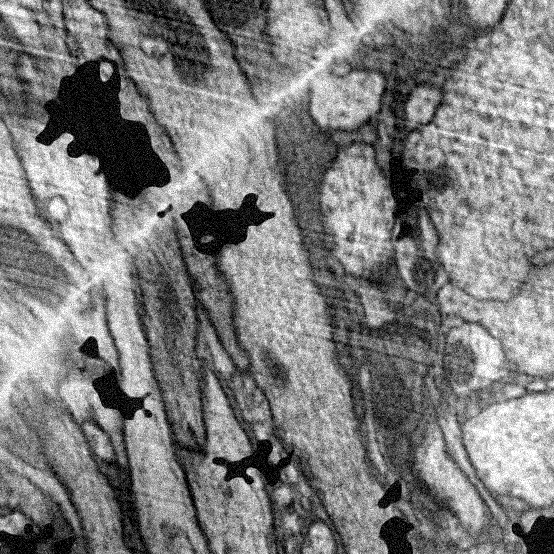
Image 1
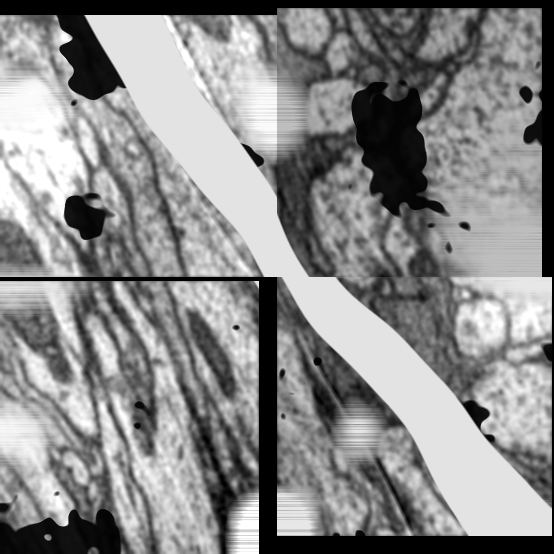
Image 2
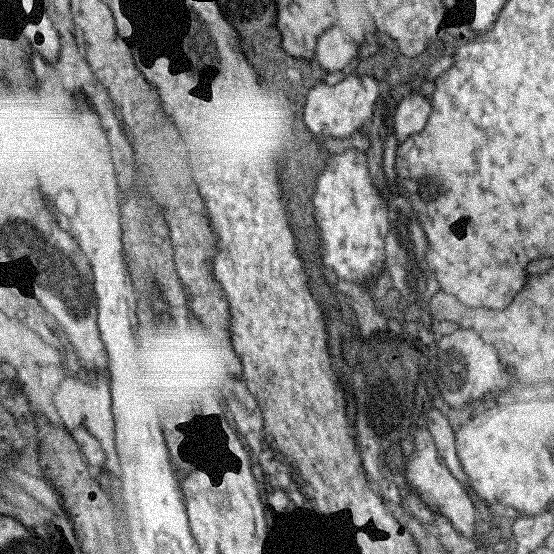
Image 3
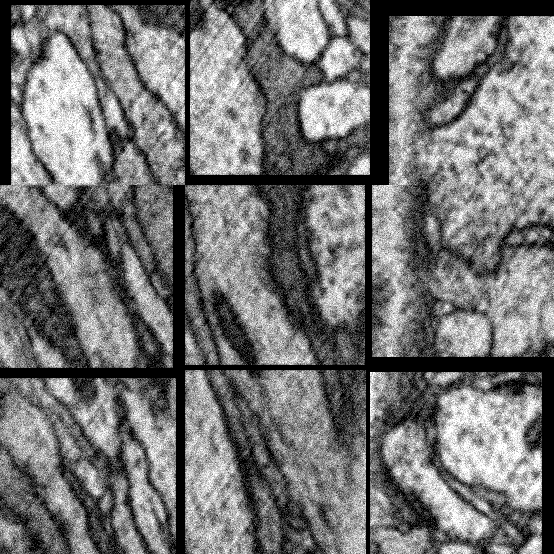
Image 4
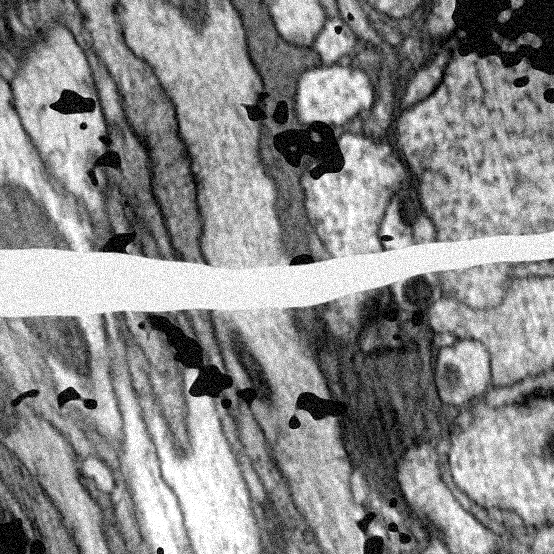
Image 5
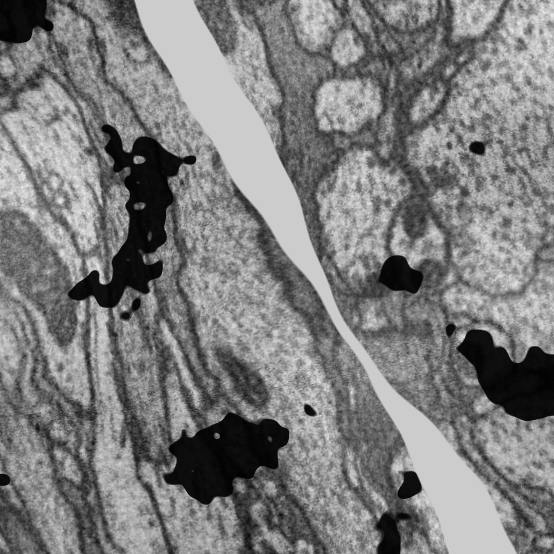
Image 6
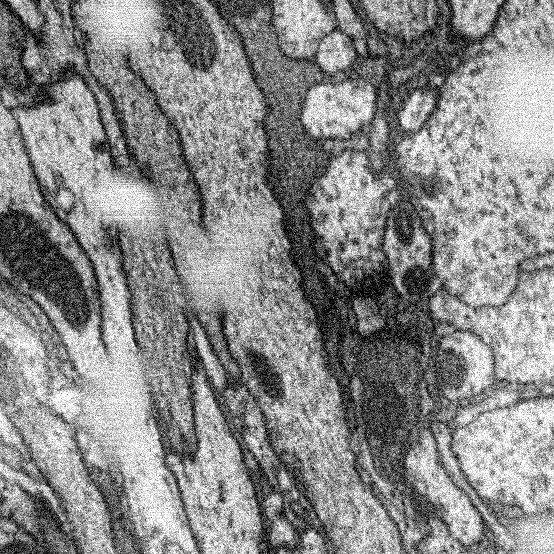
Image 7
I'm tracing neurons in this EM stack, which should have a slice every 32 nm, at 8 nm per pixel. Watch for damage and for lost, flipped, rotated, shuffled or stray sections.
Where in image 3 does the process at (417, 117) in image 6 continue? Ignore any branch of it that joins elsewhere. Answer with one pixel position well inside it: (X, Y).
(415, 109)

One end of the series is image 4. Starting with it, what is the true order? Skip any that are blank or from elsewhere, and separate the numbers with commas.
4, 2, 5, 6, 7, 1, 3

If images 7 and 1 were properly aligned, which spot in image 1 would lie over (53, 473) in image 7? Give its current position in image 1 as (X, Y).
(61, 466)

